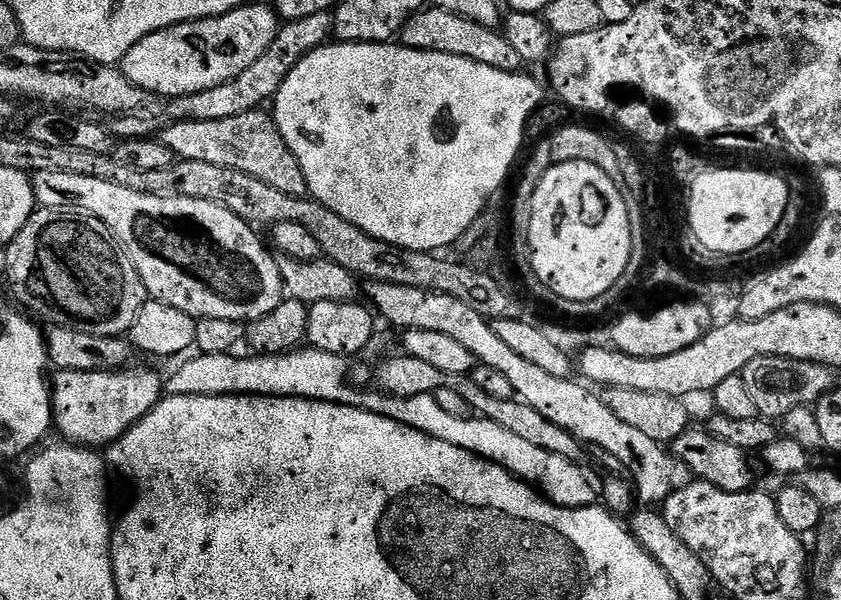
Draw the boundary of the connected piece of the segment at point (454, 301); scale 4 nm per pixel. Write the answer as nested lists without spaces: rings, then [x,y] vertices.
[[[385,280],[369,283],[367,287],[367,303],[375,309],[378,316],[380,311],[381,321],[389,320],[399,330],[435,330],[437,334],[454,338],[454,342],[470,350],[476,361],[490,366],[490,370],[498,370],[498,374],[506,378],[515,399],[542,414],[548,422],[568,431],[581,445],[593,444],[606,455],[613,456],[629,472],[627,475],[634,485],[635,499],[644,503],[641,505],[663,505],[668,495],[674,491],[672,472],[668,469],[669,453],[662,445],[654,442],[654,438],[649,438],[647,434],[641,434],[634,426],[621,422],[610,411],[610,406],[606,406],[603,395],[596,393],[595,396],[592,393],[595,391],[587,383],[576,378],[554,378],[554,374],[526,362],[526,358],[521,358],[517,352],[510,350],[510,346],[506,346],[506,342],[494,334],[488,317],[478,314],[474,306],[466,306],[466,302],[445,292],[433,292],[431,288],[398,286]]]

